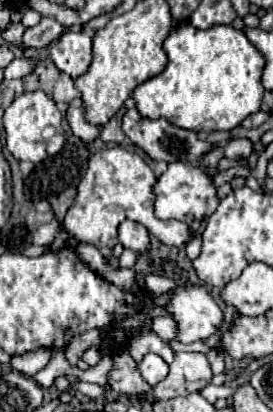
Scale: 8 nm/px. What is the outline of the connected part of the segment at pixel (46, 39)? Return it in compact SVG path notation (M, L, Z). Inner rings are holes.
M40 17L38 25L26 29L22 41L26 47L48 47L56 37L60 37L64 31L64 27L54 19L54 17Z

